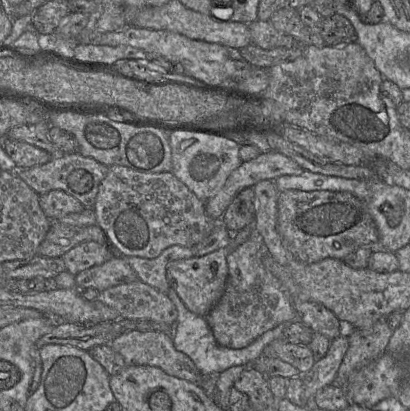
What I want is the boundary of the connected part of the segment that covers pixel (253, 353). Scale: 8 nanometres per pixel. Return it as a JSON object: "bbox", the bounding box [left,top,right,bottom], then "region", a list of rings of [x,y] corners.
{"bbox":[167,287,289,375],"region":[[[171,287],[167,292],[167,296],[174,304],[178,314],[175,324],[172,326],[171,337],[174,347],[178,351],[186,354],[193,361],[202,375],[218,375],[234,366],[251,365],[262,354],[262,351],[267,345],[269,345],[273,340],[281,337],[282,332],[289,325],[289,323],[281,323],[266,331],[247,347],[232,349],[217,343],[206,318],[189,311],[175,290]]]}

